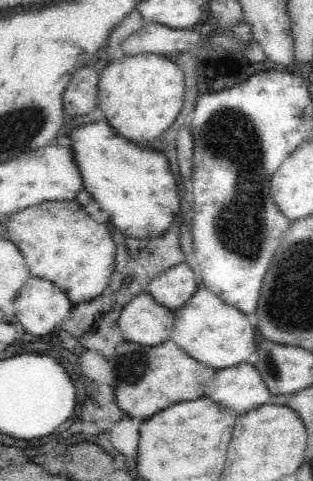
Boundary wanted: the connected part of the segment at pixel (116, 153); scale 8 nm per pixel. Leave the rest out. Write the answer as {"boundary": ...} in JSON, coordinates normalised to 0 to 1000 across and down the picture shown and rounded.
{"boundary":[[[339,245],[278,262],[265,258],[246,270],[233,270],[220,287],[227,291],[214,291],[214,297],[233,310],[268,393],[291,403],[291,412],[316,430],[348,445],[345,457],[380,482],[419,495],[511,493],[565,457],[578,428],[572,395],[565,395],[572,376],[559,372],[540,333],[521,314],[415,295],[412,289],[380,281]]]}

